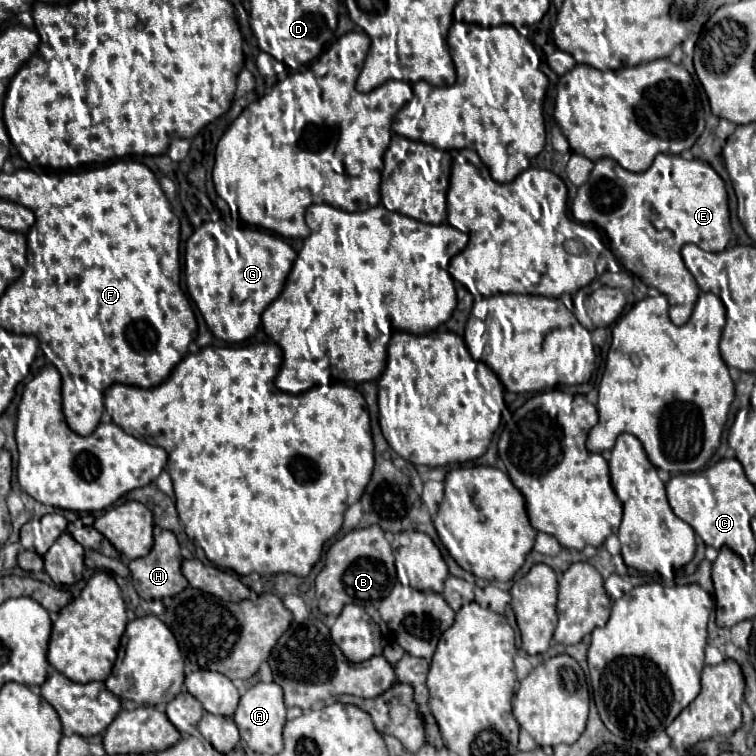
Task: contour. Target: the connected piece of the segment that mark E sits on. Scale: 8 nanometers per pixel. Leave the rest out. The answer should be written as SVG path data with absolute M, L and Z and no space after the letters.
M661 153L643 173L625 171L613 159L599 159L589 183L579 187L571 213L581 223L601 227L623 267L669 299L669 317L675 325L687 323L699 295L699 287L683 262L681 247L695 243L703 251L723 251L731 239L723 179L709 163L687 161L679 155Z

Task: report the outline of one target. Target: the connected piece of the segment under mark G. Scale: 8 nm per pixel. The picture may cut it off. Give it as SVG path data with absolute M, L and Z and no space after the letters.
M223 220L207 221L185 245L187 293L219 341L241 343L255 335L261 313L281 293L295 257L291 245L277 235L249 227L231 229Z

